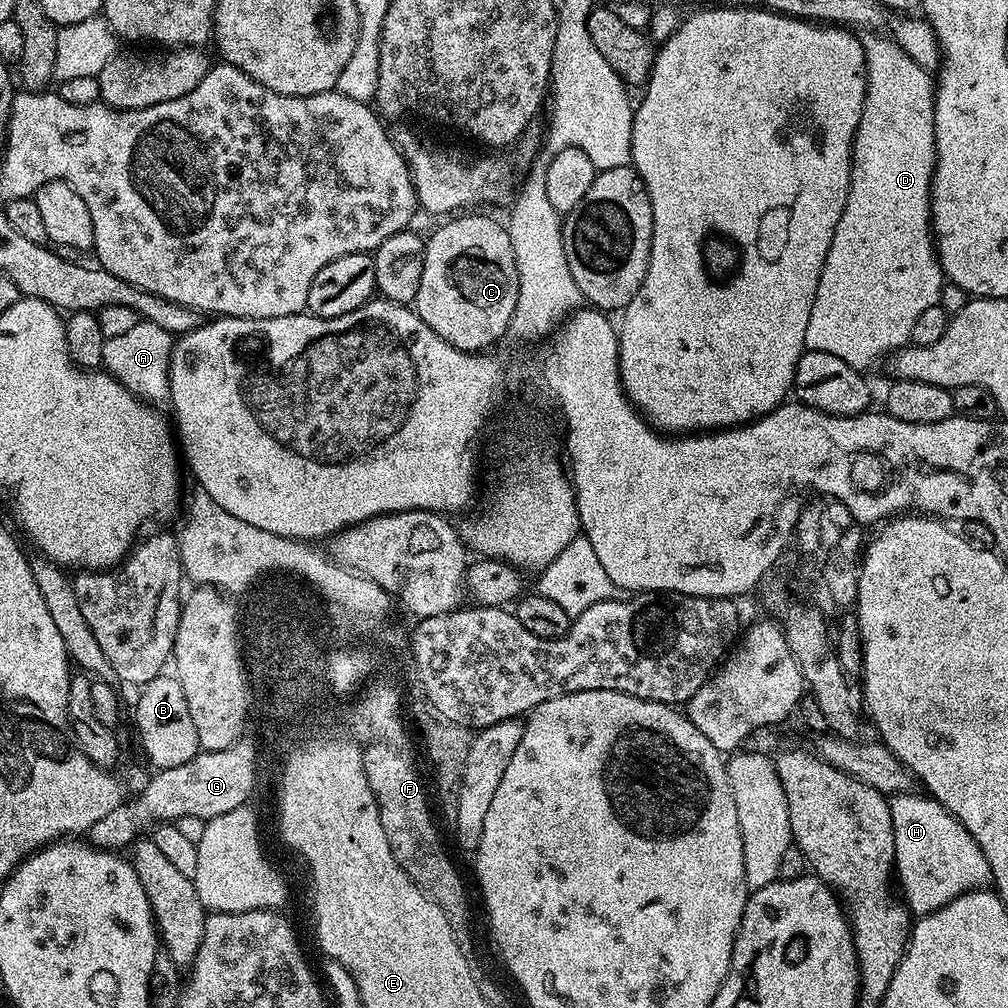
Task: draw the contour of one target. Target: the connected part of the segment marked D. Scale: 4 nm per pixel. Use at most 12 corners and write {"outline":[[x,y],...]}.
{"outline":[[862,40],[852,181],[804,347],[868,370],[946,283],[936,84]]}

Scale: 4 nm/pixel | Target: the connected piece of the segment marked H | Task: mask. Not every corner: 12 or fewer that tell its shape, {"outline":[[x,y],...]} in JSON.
{"outline":[[931,796],[889,799],[894,872],[921,917],[983,889],[970,830]]}

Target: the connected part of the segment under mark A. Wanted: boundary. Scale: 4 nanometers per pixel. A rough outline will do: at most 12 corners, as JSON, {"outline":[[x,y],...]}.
{"outline":[[137,319],[105,340],[103,367],[145,402],[167,401],[173,333]]}

